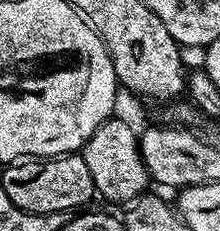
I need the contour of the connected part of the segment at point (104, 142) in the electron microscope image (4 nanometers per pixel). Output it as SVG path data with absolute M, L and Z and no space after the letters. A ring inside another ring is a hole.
M112 119L97 127L95 134L84 143L81 156L85 159L85 167L89 167L89 175L93 175L95 191L100 198L126 203L148 192L149 176L139 150L139 136L129 122Z

